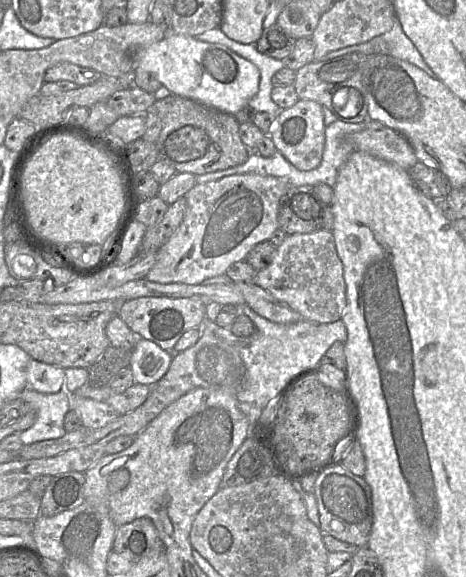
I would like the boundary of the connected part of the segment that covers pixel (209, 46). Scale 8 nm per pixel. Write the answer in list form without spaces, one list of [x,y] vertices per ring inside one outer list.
[[[168,33],[162,40],[135,54],[133,72],[153,73],[173,95],[235,115],[257,94],[260,72],[255,64],[228,47],[196,37]]]

